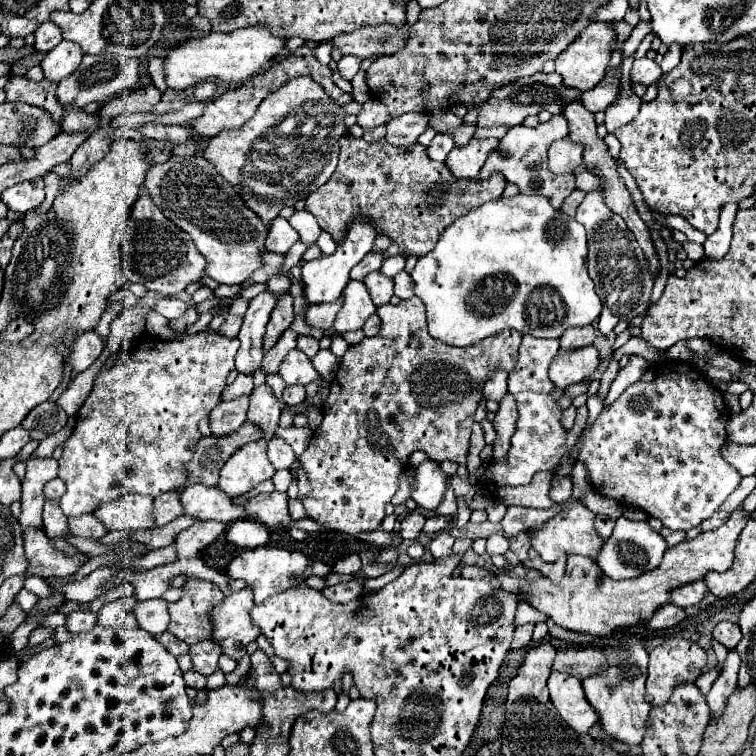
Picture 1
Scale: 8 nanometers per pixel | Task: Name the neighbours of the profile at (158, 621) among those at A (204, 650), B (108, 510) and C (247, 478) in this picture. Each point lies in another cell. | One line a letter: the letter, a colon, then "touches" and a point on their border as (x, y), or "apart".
A: apart
B: apart
C: apart

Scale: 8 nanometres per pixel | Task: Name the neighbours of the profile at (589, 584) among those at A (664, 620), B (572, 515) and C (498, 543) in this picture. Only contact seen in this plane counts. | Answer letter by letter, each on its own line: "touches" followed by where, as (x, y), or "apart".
A: touches (655, 610)
B: touches (583, 555)
C: apart

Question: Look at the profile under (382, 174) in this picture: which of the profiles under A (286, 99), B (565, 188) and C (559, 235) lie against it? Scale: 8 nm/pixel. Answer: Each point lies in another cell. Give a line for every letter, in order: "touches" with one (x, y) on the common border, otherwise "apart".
A: touches (334, 169)
B: touches (497, 173)
C: touches (457, 218)

